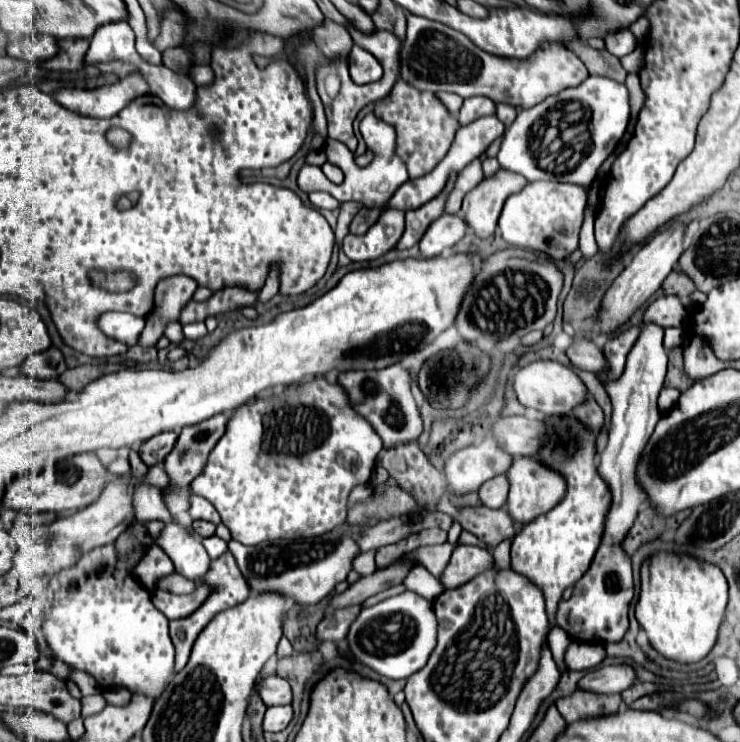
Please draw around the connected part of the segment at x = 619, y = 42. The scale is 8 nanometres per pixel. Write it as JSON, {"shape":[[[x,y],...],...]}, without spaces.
{"shape":[[[621,30],[621,32],[613,32],[605,36],[605,48],[617,56],[623,58],[625,54],[635,50],[635,36],[631,34],[631,30]]]}

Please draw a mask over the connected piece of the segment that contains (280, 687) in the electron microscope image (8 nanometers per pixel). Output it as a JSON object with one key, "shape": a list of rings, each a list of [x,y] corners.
{"shape":[[[265,676],[263,680],[263,690],[259,692],[261,700],[265,706],[281,706],[281,704],[291,704],[291,686],[285,678],[281,676]]]}

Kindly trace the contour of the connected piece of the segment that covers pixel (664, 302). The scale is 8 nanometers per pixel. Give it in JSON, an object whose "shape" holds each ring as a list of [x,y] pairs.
{"shape":[[[659,296],[655,302],[649,304],[643,320],[655,322],[663,328],[685,328],[687,318],[689,318],[689,314],[677,296]]]}

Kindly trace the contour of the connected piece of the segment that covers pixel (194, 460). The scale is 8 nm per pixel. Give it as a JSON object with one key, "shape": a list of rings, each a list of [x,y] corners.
{"shape":[[[217,414],[205,422],[199,422],[195,426],[185,426],[183,432],[179,434],[173,450],[169,452],[169,456],[165,458],[165,472],[169,474],[169,488],[161,490],[163,494],[163,502],[167,506],[167,510],[171,512],[171,516],[175,518],[177,514],[181,512],[187,512],[189,510],[189,498],[191,498],[191,482],[193,478],[197,478],[201,474],[201,470],[205,468],[205,462],[207,462],[207,456],[209,452],[215,448],[215,444],[219,442],[219,438],[223,436],[225,432],[225,424],[227,424],[227,418],[223,414]]]}

